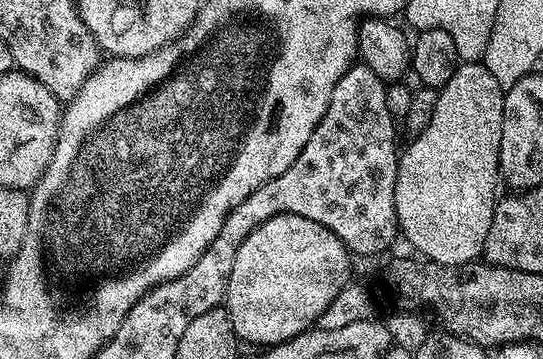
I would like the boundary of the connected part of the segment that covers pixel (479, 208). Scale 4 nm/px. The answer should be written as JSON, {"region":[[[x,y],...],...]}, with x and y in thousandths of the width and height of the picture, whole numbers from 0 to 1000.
{"region":[[[888,173],[843,178],[827,223],[807,251],[801,287],[801,306],[794,337],[770,368],[757,404],[740,418],[733,440],[729,515],[727,515],[727,571],[731,627],[740,663],[757,671],[764,682],[770,708],[790,730],[816,735],[820,744],[843,744],[847,735],[869,733],[880,724],[891,702],[891,688],[899,649],[904,638],[904,616],[910,613],[910,582],[915,574],[919,535],[915,535],[915,510],[919,521],[921,454],[917,448],[917,415],[924,398],[924,348],[926,348],[926,281],[930,279],[930,248],[912,223],[904,198],[893,187]]]}

